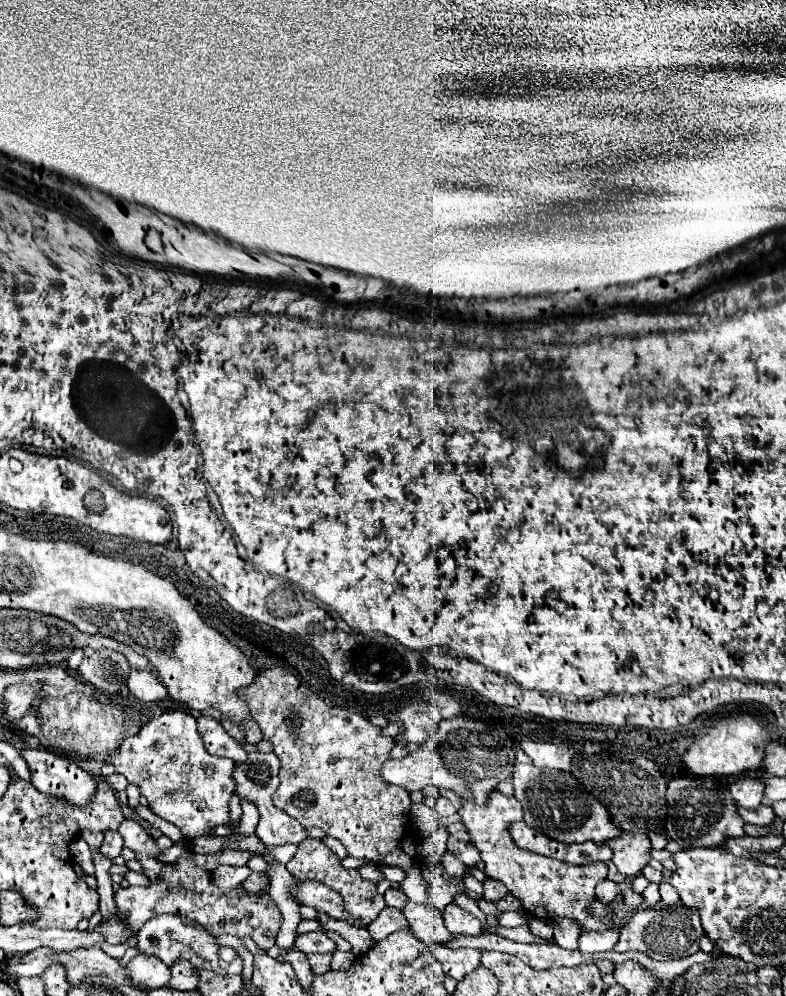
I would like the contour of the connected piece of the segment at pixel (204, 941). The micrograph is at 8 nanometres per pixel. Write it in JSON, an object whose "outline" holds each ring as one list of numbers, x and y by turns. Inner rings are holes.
{"outline":[[158,915,152,917,140,931,136,937,136,949,142,955,148,957,158,957,160,961,164,961,166,965,172,965,178,959,186,959,190,961,196,969,210,969,216,971,218,969,218,945,214,943,214,937,210,937,204,929,194,927,194,925,186,925,182,923,178,917,174,915]]}

